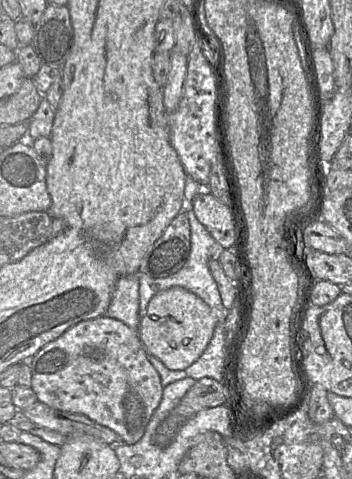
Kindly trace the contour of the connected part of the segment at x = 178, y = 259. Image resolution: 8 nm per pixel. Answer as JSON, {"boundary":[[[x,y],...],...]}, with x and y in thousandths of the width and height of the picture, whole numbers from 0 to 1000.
{"boundary":[[[511,443],[420,522],[401,545],[395,568],[432,580],[494,574],[531,547],[540,522],[540,466],[528,443]]]}

